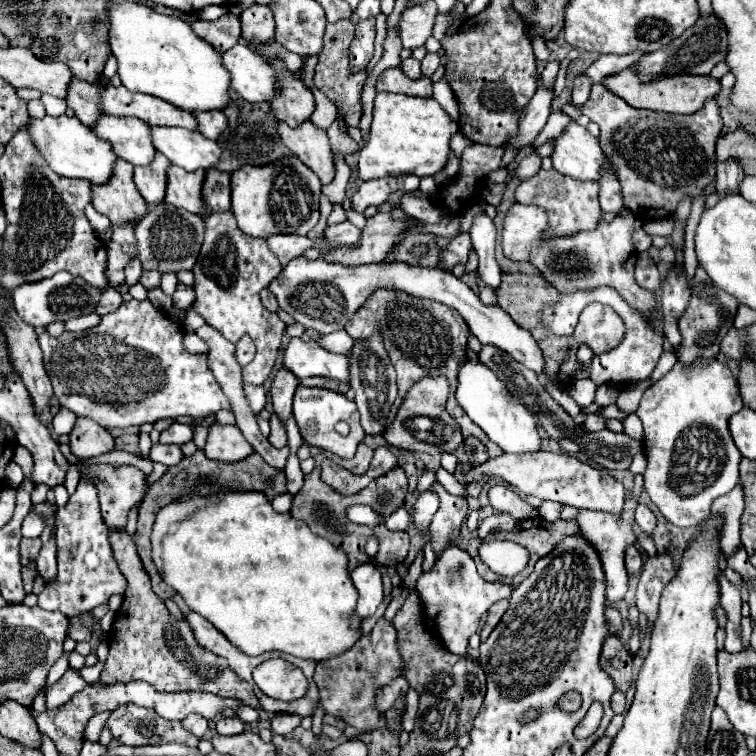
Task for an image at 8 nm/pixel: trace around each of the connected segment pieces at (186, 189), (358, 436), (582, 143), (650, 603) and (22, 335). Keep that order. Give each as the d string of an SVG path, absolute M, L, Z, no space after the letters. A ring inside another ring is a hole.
M170 164L168 166L168 182L166 182L166 198L164 202L184 208L194 214L204 214L202 202L200 202L200 188L204 180L206 170L196 170L196 172L186 172L180 166Z
M300 384L296 388L296 394L294 394L294 418L298 422L300 434L302 434L306 444L328 450L328 452L332 452L340 458L352 458L354 452L356 452L356 446L364 438L364 430L360 426L360 414L356 410L356 404L352 400L348 400L344 394L338 394L334 390L306 388L306 386ZM338 420L346 420L350 424L350 434L348 436L340 436L334 430L334 424Z
M570 120L560 136L552 138L552 166L576 180L598 180L600 166L604 162L604 152L598 144L598 138L580 126L576 120Z
M668 554L652 556L644 562L644 570L636 592L636 606L640 612L648 616L648 624L654 624L658 616L660 594L674 574L676 574L676 566L672 564L672 558Z
M12 310L12 324L8 324L8 346L14 358L14 366L20 372L32 400L36 414L50 408L52 384L42 366L42 350L38 346L38 336L32 326L24 324Z

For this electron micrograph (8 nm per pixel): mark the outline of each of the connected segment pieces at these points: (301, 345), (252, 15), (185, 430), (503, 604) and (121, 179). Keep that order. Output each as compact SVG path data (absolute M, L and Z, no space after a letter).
M292 338L284 348L282 366L298 380L308 376L326 376L348 382L348 358L344 354L324 350L314 340L304 342L300 338Z
M252 4L240 14L240 22L242 22L244 40L268 42L274 38L276 22L268 4Z
M174 422L170 428L160 432L160 444L184 444L192 436L192 430L188 424Z
M500 600L500 602L492 604L492 608L488 610L488 618L486 618L486 624L484 624L484 628L482 628L482 634L480 634L482 640L486 640L488 634L492 632L492 628L498 624L500 616L504 614L504 608L508 608L508 600Z
M118 158L114 172L106 184L92 184L92 206L106 214L112 224L136 222L148 212L148 204L134 186L132 180L134 166Z

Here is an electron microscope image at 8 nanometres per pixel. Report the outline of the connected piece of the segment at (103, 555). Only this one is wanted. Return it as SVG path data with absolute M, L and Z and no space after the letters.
M88 478L80 480L68 504L56 510L56 558L58 574L52 582L46 582L44 590L38 594L38 606L44 610L60 610L64 616L72 618L90 612L114 594L126 592L126 580L112 556L108 526L100 514L96 486Z

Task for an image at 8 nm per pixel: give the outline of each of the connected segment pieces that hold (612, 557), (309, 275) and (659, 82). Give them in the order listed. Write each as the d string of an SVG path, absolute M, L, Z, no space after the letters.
M628 498L624 502L624 508L620 512L620 516L616 514L608 514L608 512L594 512L594 510L584 510L580 508L578 510L578 526L580 526L580 532L584 532L584 536L588 536L592 540L592 544L596 544L596 548L600 548L600 558L604 560L604 574L606 574L606 600L608 604L616 604L620 600L624 600L626 592L628 592L628 582L630 582L630 576L628 576L628 570L626 570L626 564L624 564L624 552L630 544L636 542L636 536L634 536L634 528L632 528L632 522L634 522L634 510L636 510L638 502L634 498Z
M296 258L286 268L282 268L280 276L276 276L276 280L272 280L268 288L276 294L282 310L286 310L302 326L318 330L320 334L330 334L344 328L346 322L360 310L360 306L376 288L394 288L416 298L430 298L454 308L468 322L470 330L482 344L498 346L500 350L508 352L516 362L546 376L542 350L530 336L530 332L520 328L500 306L484 306L470 286L466 286L460 278L440 268L426 268L420 264L408 264L398 260L362 266L340 266L328 264L320 258Z
M634 66L624 68L616 74L610 74L602 80L602 84L632 108L646 108L646 110L660 110L670 114L692 114L704 106L706 98L714 98L720 92L720 82L712 76L660 76L650 80L650 84L642 84Z

